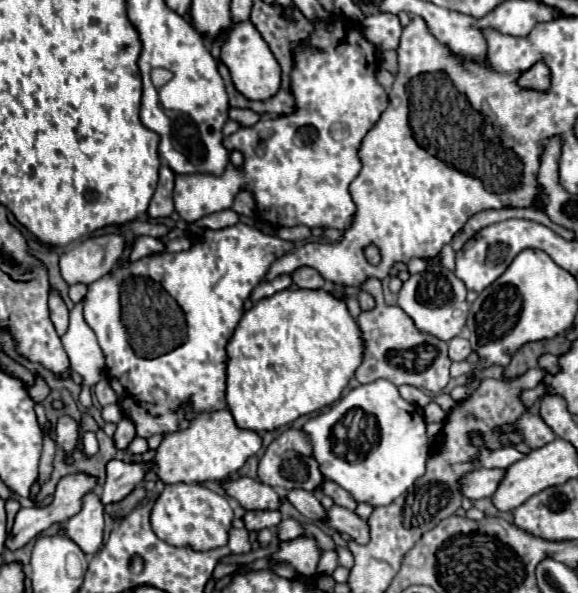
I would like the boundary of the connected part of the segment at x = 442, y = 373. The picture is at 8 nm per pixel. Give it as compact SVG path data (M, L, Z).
M369 278L361 288L373 294L377 304L371 312L361 312L357 318L365 340L365 356L355 372L355 378L361 384L385 378L391 380L395 386L411 384L417 388L425 388L433 394L441 392L449 382L449 366L451 366L451 360L447 356L447 342L431 334L419 332L419 328L415 328L415 322L397 304L387 306L383 302L381 282L377 278Z

